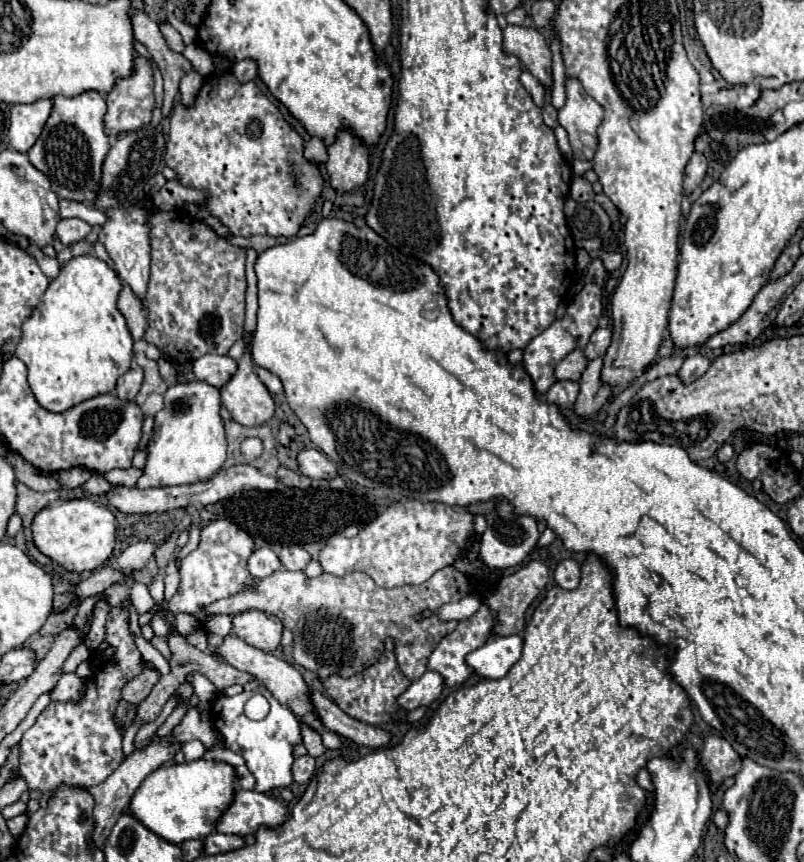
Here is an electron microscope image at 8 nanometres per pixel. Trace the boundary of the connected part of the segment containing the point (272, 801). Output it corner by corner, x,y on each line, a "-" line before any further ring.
238,790
232,806
224,812
216,830
224,834
248,836
258,828
278,828
288,820
288,808
282,800
256,790

